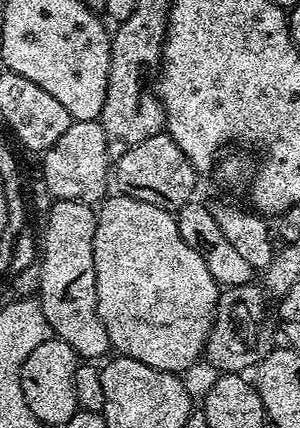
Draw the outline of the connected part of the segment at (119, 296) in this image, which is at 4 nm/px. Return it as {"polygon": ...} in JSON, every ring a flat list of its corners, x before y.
{"polygon":[[109,197,96,215,98,316,117,355,180,374,201,361,221,287,210,276,202,256,182,240,169,211,142,200,115,197]]}

